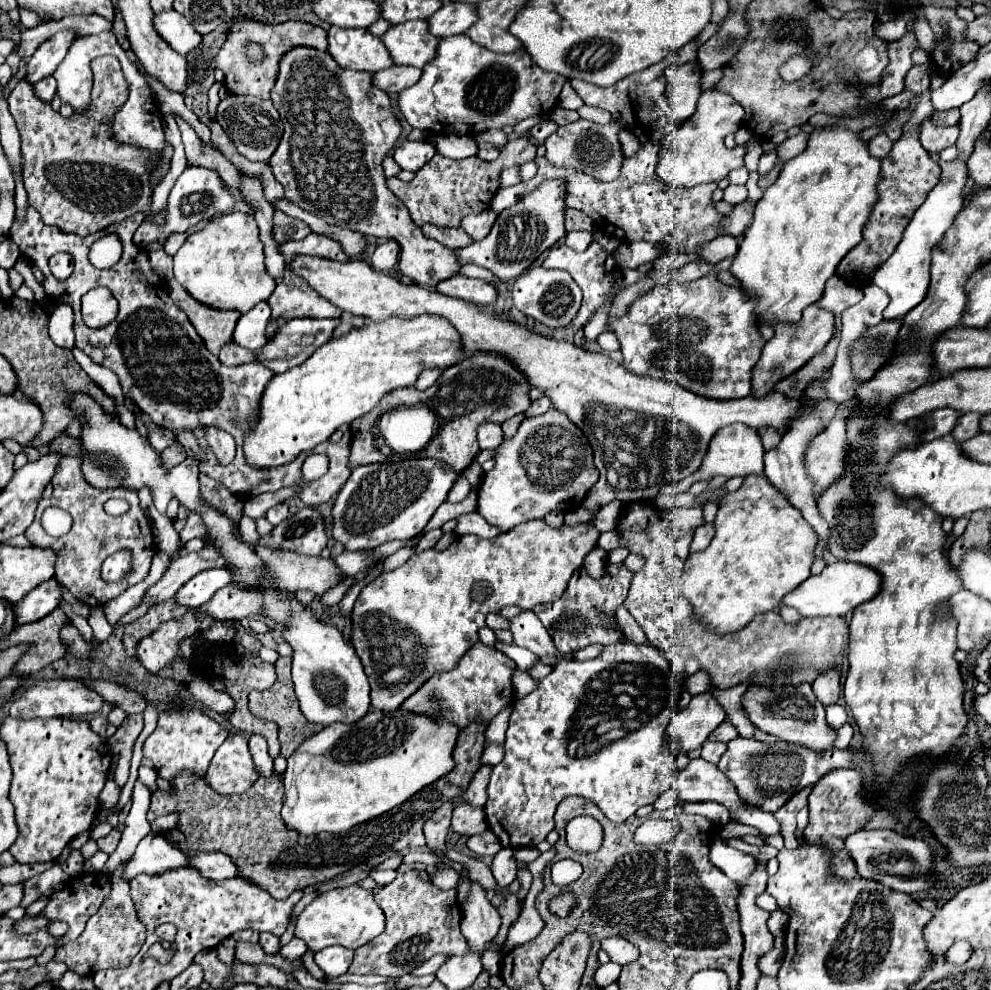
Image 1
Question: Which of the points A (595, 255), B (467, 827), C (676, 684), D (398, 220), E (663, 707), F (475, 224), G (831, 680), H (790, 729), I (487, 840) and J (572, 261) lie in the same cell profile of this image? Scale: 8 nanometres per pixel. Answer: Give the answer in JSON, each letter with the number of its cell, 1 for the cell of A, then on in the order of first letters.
{"A":1,"B":2,"C":3,"D":4,"E":3,"F":5,"G":6,"H":7,"I":8,"J":1}

